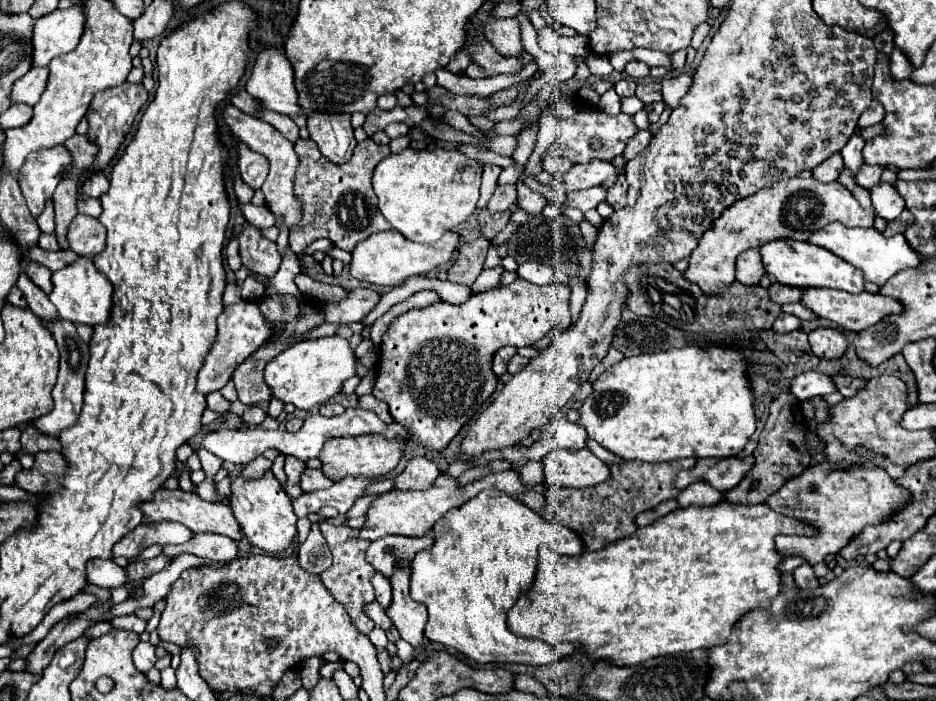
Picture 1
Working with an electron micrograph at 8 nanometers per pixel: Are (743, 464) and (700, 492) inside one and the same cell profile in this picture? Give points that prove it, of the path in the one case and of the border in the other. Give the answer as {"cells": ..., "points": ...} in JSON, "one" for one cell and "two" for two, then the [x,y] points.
{"cells":"two","points":[[680,491],[685,490],[687,486],[690,486],[695,482],[703,481],[709,483],[709,486],[712,486],[715,490],[721,491],[722,493]]}

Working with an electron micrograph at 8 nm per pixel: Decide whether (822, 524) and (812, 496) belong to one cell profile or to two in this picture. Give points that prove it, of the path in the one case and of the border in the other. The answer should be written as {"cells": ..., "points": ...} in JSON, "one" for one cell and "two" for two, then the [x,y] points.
{"cells":"one","points":[[822,510]]}

